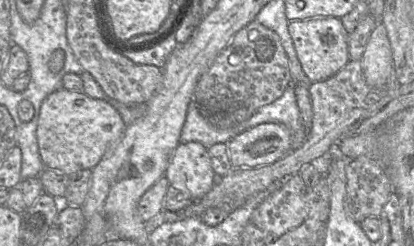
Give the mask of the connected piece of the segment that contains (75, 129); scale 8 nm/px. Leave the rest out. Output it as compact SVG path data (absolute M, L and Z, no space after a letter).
M61 88L49 94L41 105L36 130L39 154L45 168L66 175L92 170L120 140L126 128L120 113L107 102Z

